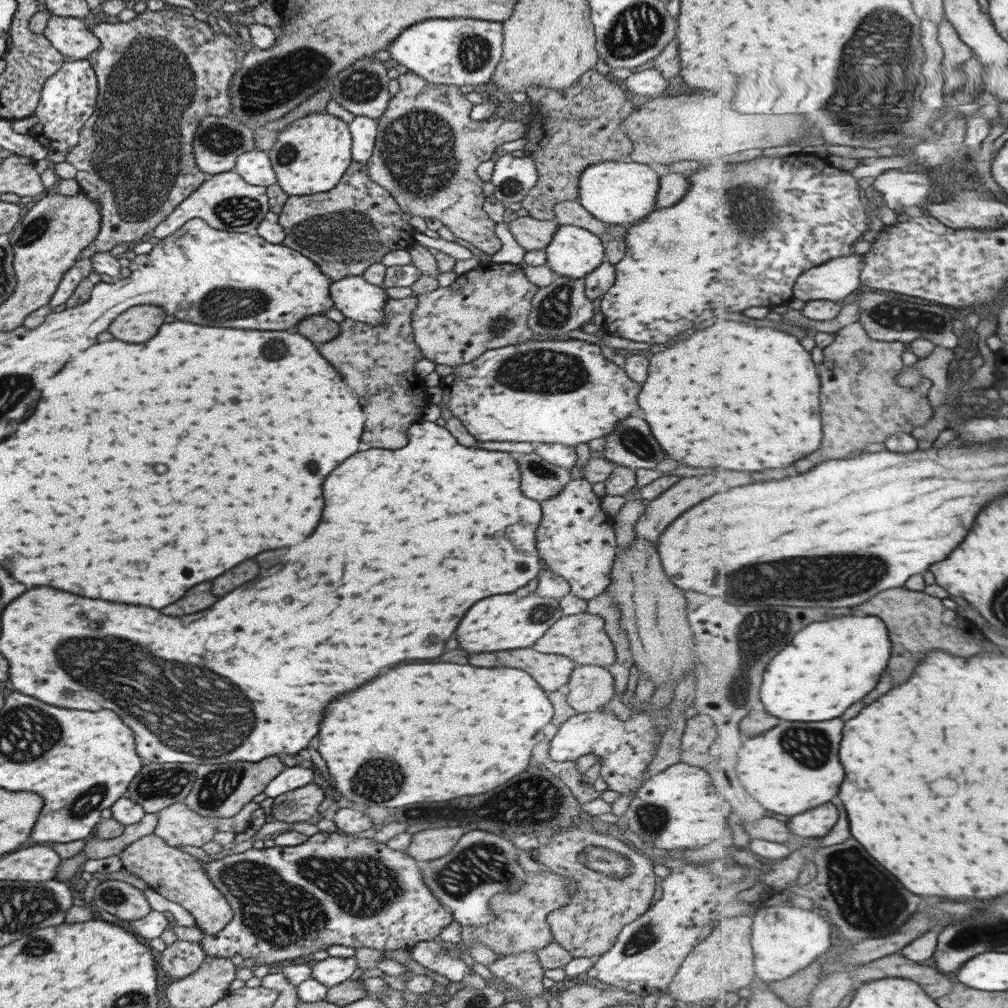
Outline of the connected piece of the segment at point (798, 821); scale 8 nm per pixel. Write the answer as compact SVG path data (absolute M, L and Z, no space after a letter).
M827 802L825 806L813 808L809 812L791 817L787 822L792 834L802 836L807 840L827 836L833 830L833 826L839 820L839 810L833 802Z

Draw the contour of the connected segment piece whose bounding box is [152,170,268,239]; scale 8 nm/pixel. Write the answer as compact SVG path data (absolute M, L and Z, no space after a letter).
M233 170L210 175L152 230L153 236L165 238L194 218L200 218L215 230L255 235L256 226L268 211L267 199L266 187L250 185Z

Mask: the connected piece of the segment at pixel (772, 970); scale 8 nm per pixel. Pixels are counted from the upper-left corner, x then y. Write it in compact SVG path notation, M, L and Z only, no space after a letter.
M790 904L763 907L753 924L753 948L757 950L757 974L763 980L783 980L820 960L832 948L835 926L819 908L806 910Z

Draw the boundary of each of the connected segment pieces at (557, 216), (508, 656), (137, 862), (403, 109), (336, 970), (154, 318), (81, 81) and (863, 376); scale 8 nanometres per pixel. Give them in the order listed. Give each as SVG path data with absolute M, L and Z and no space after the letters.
M564 200L553 205L553 220L558 225L573 225L592 232L594 235L605 232L604 222L593 218L577 200Z
M531 648L521 650L503 650L487 654L471 654L467 660L471 666L509 666L525 670L543 690L553 692L569 680L576 665L571 659L557 654L539 654Z
M153 833L130 842L119 854L125 870L141 878L153 892L161 894L169 902L182 906L194 920L194 926L203 934L219 932L232 917L232 910L226 898L213 887L207 878L201 861L188 853L169 846L162 838Z
M403 72L396 80L399 91L388 100L383 114L376 119L377 136L366 162L368 177L393 197L403 213L440 220L453 236L469 242L486 255L492 255L501 248L501 242L493 231L493 221L481 209L484 199L481 193L482 181L475 174L475 168L491 158L496 146L522 138L526 134L527 125L513 118L509 118L509 121L471 120L469 111L472 104L458 86L434 85L408 72Z
M354 956L349 958L327 957L315 961L311 966L310 977L329 988L349 979L356 967L357 962Z
M147 304L131 306L111 322L107 332L117 340L141 344L157 332L163 320L165 320L165 312L161 308L147 306Z
M86 59L65 60L59 70L45 79L34 110L37 122L28 135L48 151L66 152L78 141L79 129L96 109L96 76Z
M860 321L835 333L833 342L823 349L823 356L834 361L834 367L821 368L823 392L833 396L825 398L825 446L821 446L817 454L809 454L809 458L795 462L795 466L815 468L825 460L853 458L869 444L885 444L890 436L898 432L912 434L918 426L930 423L935 405L928 396L929 388L899 388L895 382L889 382L895 380L895 374L906 367L901 358L905 350L906 342L885 342L871 338Z

